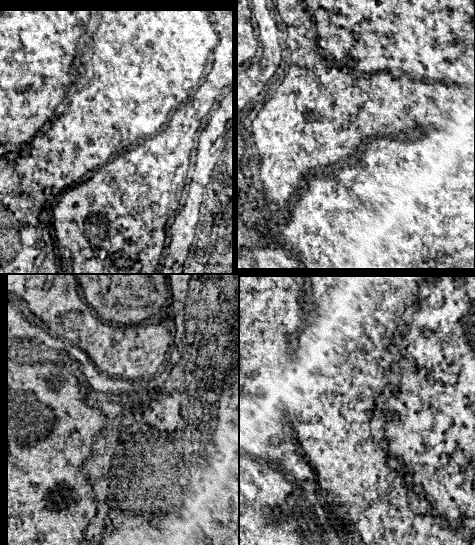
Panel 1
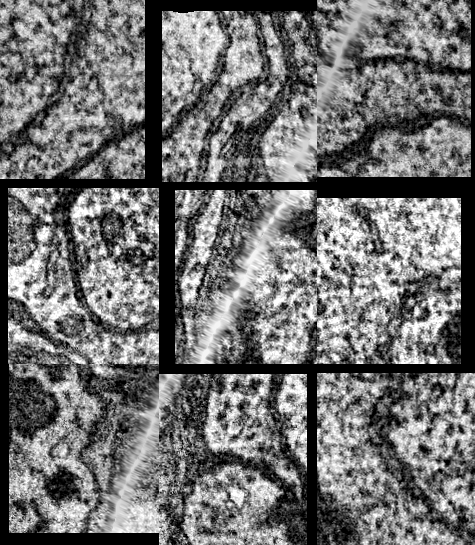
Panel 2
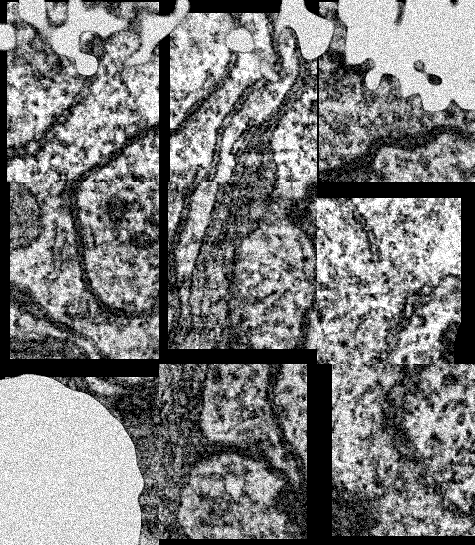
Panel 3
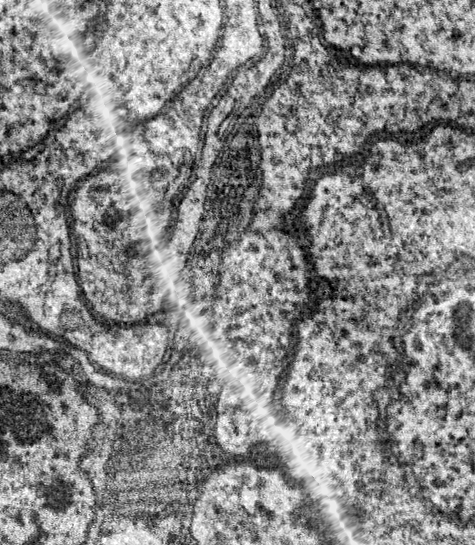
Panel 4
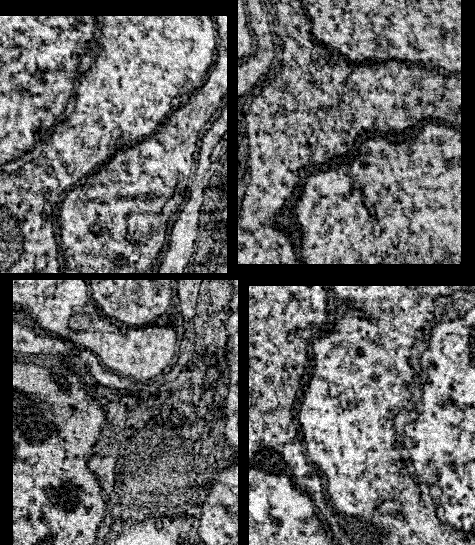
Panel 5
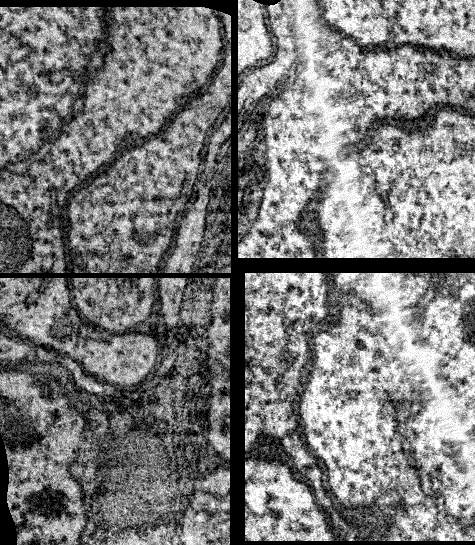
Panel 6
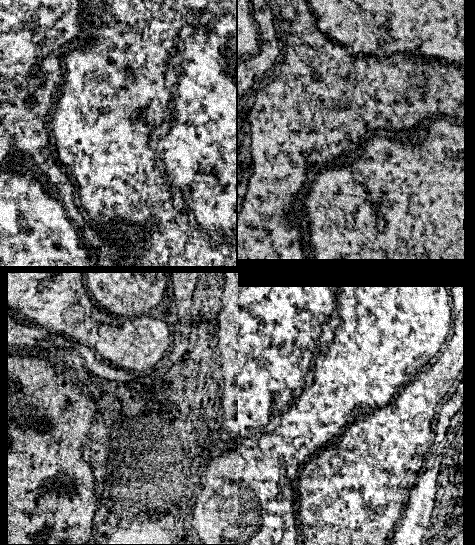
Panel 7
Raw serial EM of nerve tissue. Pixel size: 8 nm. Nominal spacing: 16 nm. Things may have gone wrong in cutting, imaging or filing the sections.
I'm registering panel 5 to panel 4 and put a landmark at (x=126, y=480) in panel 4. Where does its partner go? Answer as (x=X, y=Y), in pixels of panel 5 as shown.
(x=135, y=481)

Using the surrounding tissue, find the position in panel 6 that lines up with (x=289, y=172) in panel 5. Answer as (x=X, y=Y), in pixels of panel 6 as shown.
(x=308, y=174)

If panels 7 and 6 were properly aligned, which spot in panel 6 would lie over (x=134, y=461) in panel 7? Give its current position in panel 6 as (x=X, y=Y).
(x=121, y=476)

